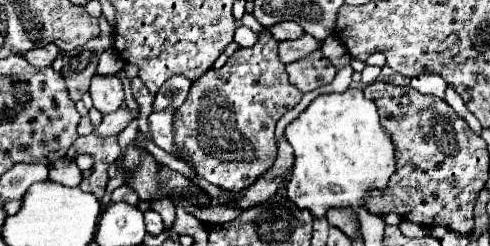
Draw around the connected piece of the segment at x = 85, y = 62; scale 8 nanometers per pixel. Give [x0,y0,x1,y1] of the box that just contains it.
[63,16,113,102]

